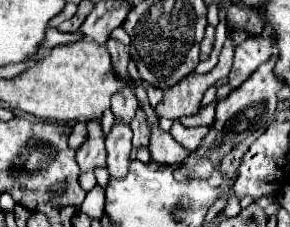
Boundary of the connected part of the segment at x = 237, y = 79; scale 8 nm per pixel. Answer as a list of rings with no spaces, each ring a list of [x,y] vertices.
[[[249,35],[241,45],[235,47],[235,61],[229,73],[229,83],[217,89],[217,101],[225,99],[233,89],[237,89],[259,65],[269,61],[273,55],[273,37]]]

